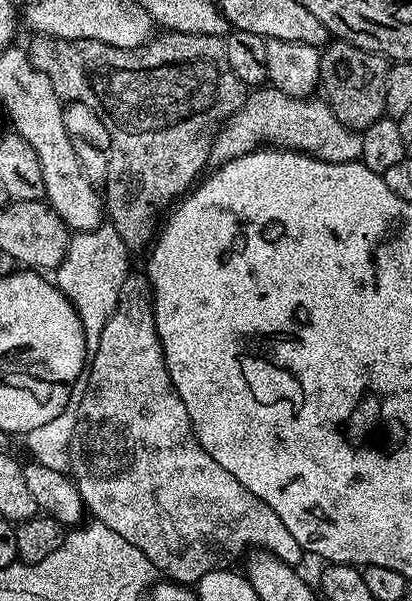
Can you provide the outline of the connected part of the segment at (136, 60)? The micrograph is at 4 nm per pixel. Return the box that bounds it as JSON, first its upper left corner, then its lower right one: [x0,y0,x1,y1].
[29,31,245,250]

